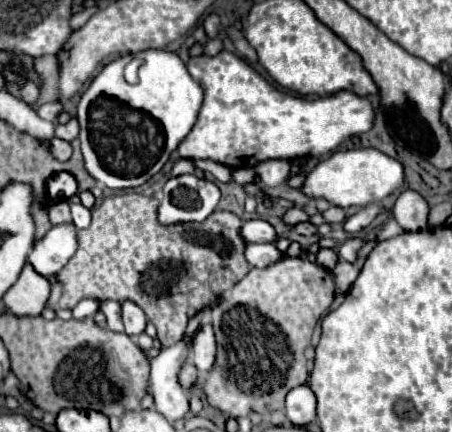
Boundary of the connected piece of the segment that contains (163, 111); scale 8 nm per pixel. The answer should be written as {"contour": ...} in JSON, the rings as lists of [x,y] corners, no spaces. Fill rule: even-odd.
{"contour":[[[146,49],[136,55],[124,55],[94,77],[78,101],[80,143],[88,173],[110,189],[128,189],[144,185],[170,159],[178,143],[196,123],[204,97],[202,85],[194,81],[184,61],[166,49]],[[132,57],[142,57],[142,81],[130,85],[124,81],[124,67]]]}

